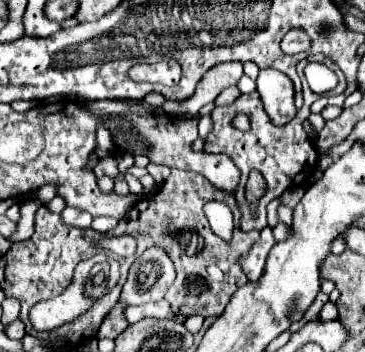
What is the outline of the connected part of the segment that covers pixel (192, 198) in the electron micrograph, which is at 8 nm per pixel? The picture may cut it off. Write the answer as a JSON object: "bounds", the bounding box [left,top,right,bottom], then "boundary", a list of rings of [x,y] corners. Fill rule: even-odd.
{"bounds":[112,170,261,316],"boundary":[[[171,170],[169,178],[161,184],[159,192],[155,192],[151,198],[141,198],[127,216],[112,230],[112,236],[119,236],[129,232],[137,238],[137,252],[135,258],[157,244],[157,208],[167,208],[167,224],[169,232],[159,236],[161,248],[165,248],[167,256],[171,256],[177,278],[171,284],[171,288],[165,294],[165,300],[171,304],[173,316],[221,316],[225,306],[229,304],[233,292],[241,288],[241,284],[247,284],[247,276],[239,264],[239,259],[249,252],[249,248],[257,242],[261,230],[241,232],[239,222],[235,224],[233,238],[229,242],[221,240],[215,232],[211,232],[209,222],[203,214],[203,204],[207,200],[221,200],[225,202],[233,214],[239,214],[233,192],[225,192],[215,188],[207,178],[199,176],[197,172],[187,170]]]}

